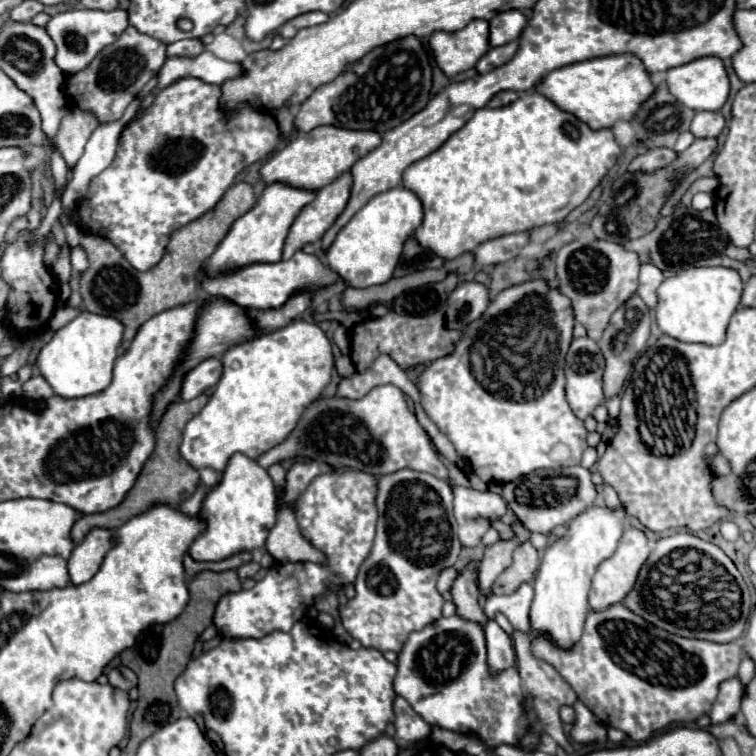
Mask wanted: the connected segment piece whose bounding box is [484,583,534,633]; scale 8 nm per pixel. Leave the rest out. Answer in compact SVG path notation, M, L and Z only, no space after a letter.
M522 583L512 595L490 595L484 607L488 619L494 619L494 613L504 613L516 631L530 633L530 605L534 599L534 591L528 583Z

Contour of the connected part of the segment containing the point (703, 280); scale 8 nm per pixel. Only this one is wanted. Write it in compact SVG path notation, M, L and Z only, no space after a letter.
M688 267L664 279L658 287L656 323L660 331L684 343L720 345L726 339L726 327L740 305L742 279L728 267Z

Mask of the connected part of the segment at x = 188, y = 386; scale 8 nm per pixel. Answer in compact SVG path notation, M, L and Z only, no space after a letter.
M204 359L200 365L196 365L182 381L182 393L180 397L184 401L190 401L198 395L202 395L206 389L214 387L222 375L222 363L220 359Z

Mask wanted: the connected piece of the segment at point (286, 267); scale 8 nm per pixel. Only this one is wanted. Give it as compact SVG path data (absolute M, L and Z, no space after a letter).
M298 251L296 257L290 261L280 261L280 263L254 263L242 269L236 269L232 273L224 273L220 277L204 277L202 275L202 289L210 295L224 295L232 299L234 303L248 307L248 309L278 309L282 307L292 295L298 293L316 293L320 289L326 289L334 285L340 277L324 265L324 261L316 255L306 255L304 251Z

